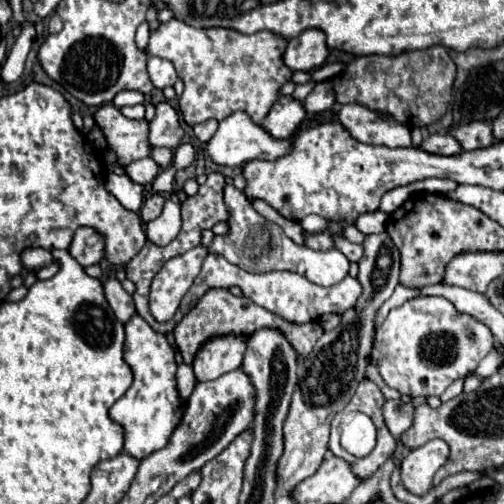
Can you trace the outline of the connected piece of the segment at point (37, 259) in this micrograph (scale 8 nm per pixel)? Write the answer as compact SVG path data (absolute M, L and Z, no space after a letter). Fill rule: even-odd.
M26 248L22 252L22 264L24 264L24 268L36 272L36 270L52 264L52 254L44 248Z

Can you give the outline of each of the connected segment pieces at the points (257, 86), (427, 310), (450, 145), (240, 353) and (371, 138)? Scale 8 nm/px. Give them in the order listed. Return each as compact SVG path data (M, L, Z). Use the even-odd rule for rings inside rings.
M170 20L160 24L150 36L148 54L174 64L184 82L180 112L188 126L196 126L208 118L220 122L238 110L260 124L278 100L280 86L292 78L292 72L282 62L284 48L286 40L268 30L248 36L228 28L192 28L180 20Z
M416 296L394 308L378 326L370 362L378 368L382 380L400 394L440 396L454 380L472 374L492 346L494 336L488 326L470 316L460 316L440 296Z
M432 134L422 142L422 148L426 152L438 154L438 156L456 156L456 154L464 152L460 142L450 134Z
M220 336L208 340L194 358L194 374L198 382L216 380L218 376L240 368L244 358L244 336Z
M346 104L338 112L338 122L350 132L352 138L366 144L384 144L390 148L412 146L410 130L396 120L388 120L388 116L380 116L370 108L360 104Z

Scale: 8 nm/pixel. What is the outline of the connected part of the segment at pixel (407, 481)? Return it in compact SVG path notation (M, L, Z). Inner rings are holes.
M430 440L428 444L410 450L400 462L400 478L406 490L424 496L432 488L432 478L448 460L448 454L448 444L444 440Z

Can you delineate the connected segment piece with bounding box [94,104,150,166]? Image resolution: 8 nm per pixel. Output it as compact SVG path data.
M112 104L100 106L94 114L94 120L104 130L108 146L118 154L122 166L150 156L146 120L130 120Z

